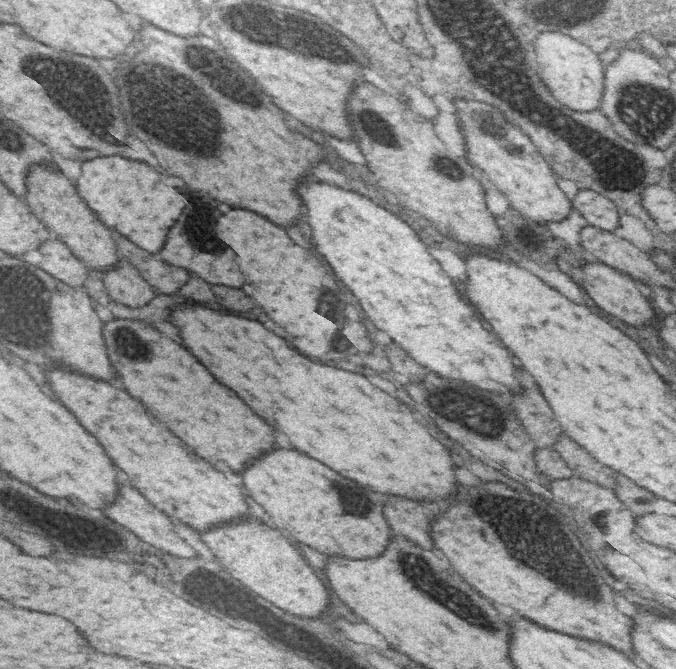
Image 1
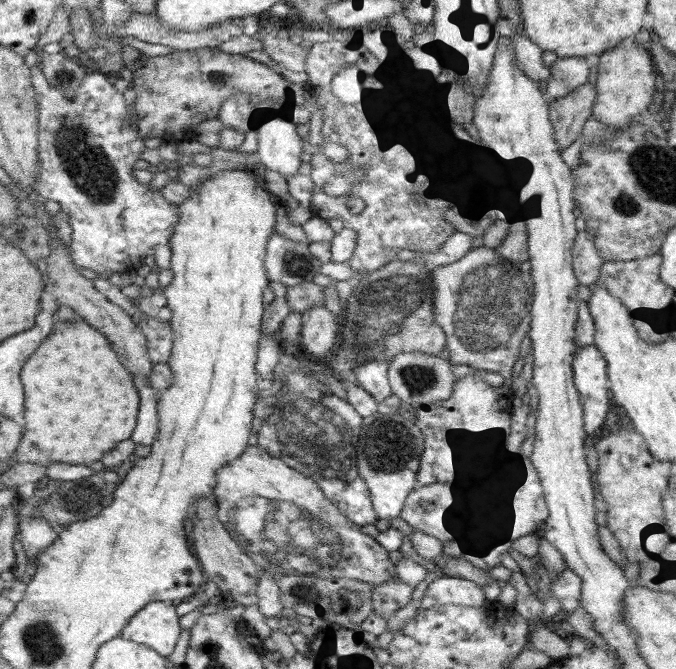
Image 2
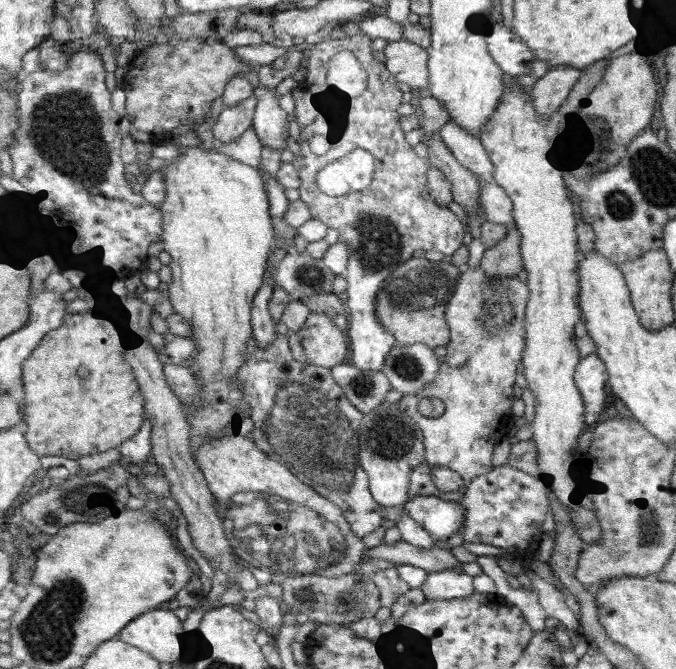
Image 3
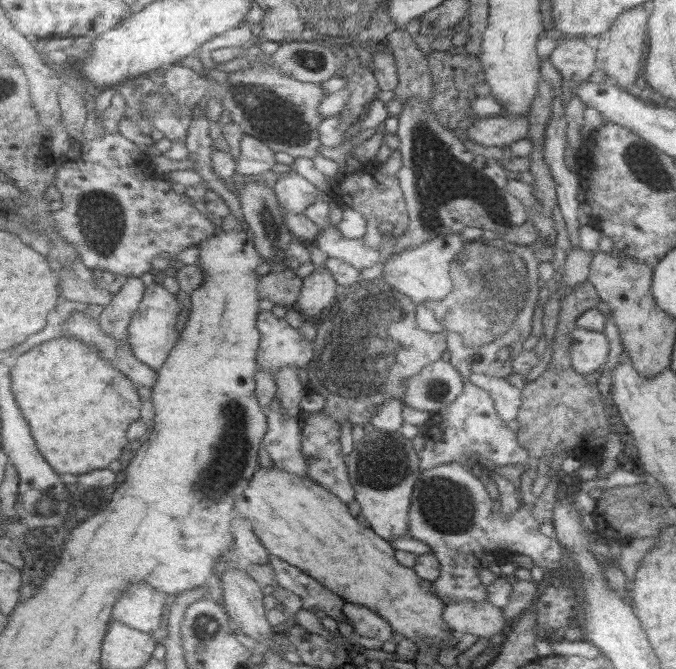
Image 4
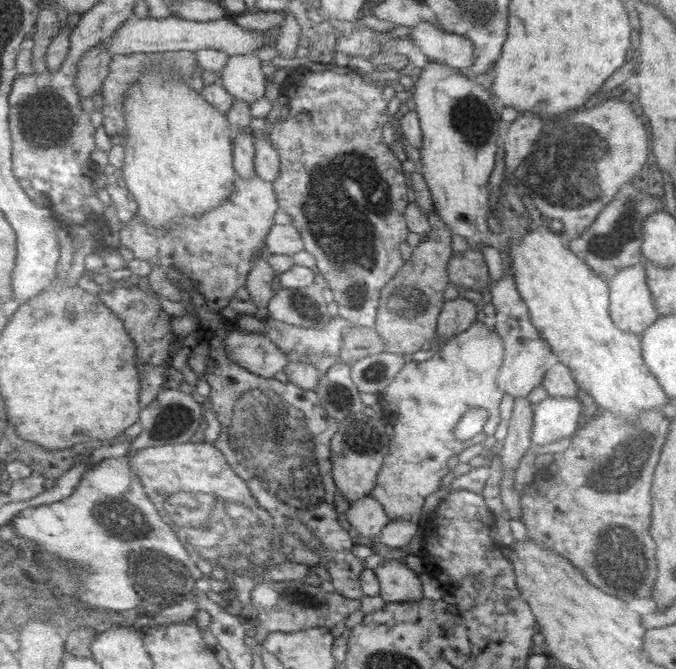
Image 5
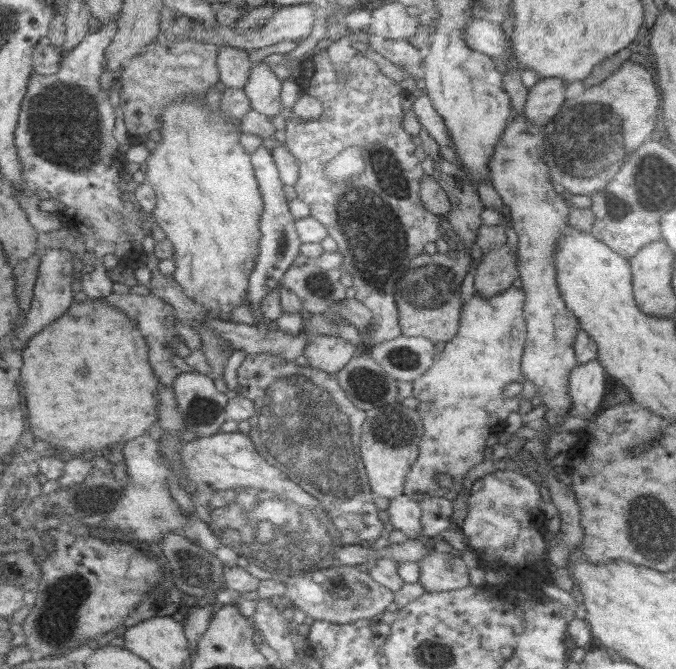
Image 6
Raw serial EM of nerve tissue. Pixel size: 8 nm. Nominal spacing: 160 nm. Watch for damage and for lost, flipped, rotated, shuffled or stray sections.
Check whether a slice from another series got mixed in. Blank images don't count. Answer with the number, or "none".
1

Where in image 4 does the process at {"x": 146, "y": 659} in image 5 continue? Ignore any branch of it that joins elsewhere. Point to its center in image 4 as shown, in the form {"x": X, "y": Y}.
{"x": 143, "y": 607}

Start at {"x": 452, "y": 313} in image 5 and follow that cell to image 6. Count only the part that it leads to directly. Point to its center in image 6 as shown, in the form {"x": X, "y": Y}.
{"x": 499, "y": 269}

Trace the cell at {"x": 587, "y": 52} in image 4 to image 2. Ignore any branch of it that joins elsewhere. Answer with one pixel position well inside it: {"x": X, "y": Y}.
{"x": 568, "y": 73}

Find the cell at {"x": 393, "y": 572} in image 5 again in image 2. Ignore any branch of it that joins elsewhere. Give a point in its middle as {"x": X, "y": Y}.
{"x": 449, "y": 590}

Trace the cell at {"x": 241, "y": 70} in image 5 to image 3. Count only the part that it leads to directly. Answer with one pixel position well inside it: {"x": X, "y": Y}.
{"x": 273, "y": 125}

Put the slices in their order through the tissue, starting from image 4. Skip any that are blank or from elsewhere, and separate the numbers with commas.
4, 2, 3, 6, 5

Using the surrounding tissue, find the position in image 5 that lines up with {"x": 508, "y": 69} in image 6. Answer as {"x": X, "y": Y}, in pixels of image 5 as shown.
{"x": 495, "y": 90}

